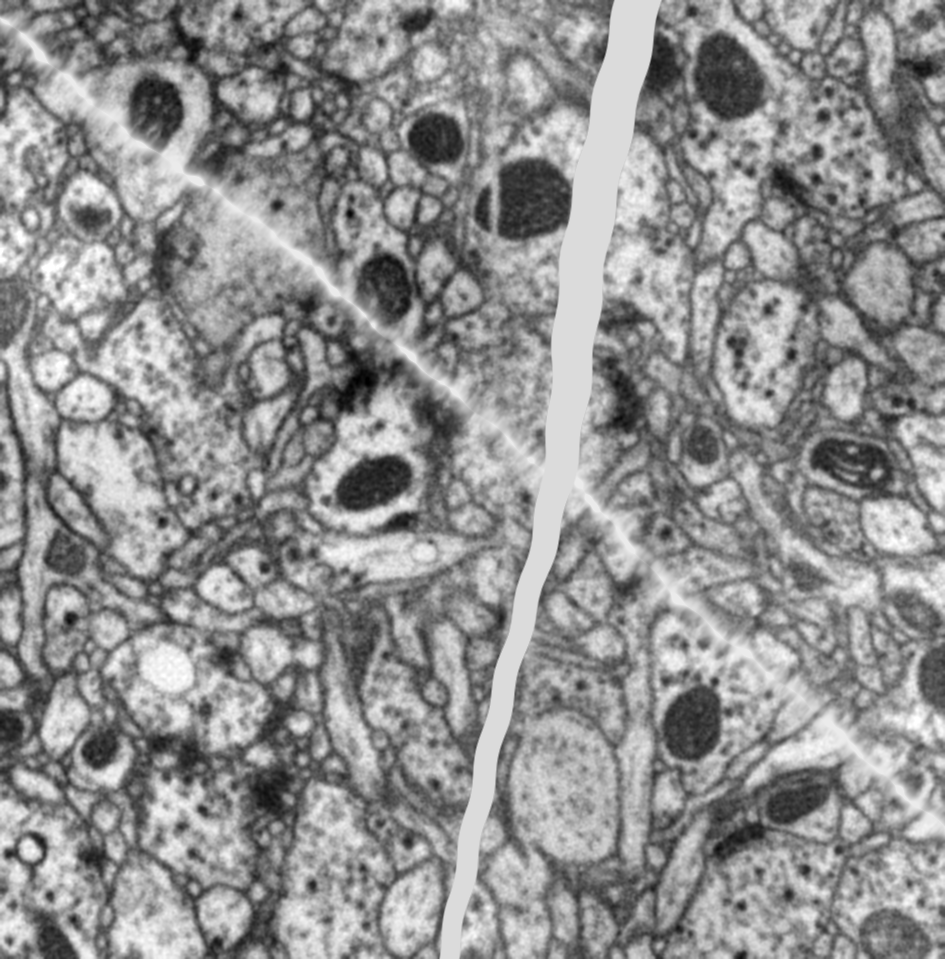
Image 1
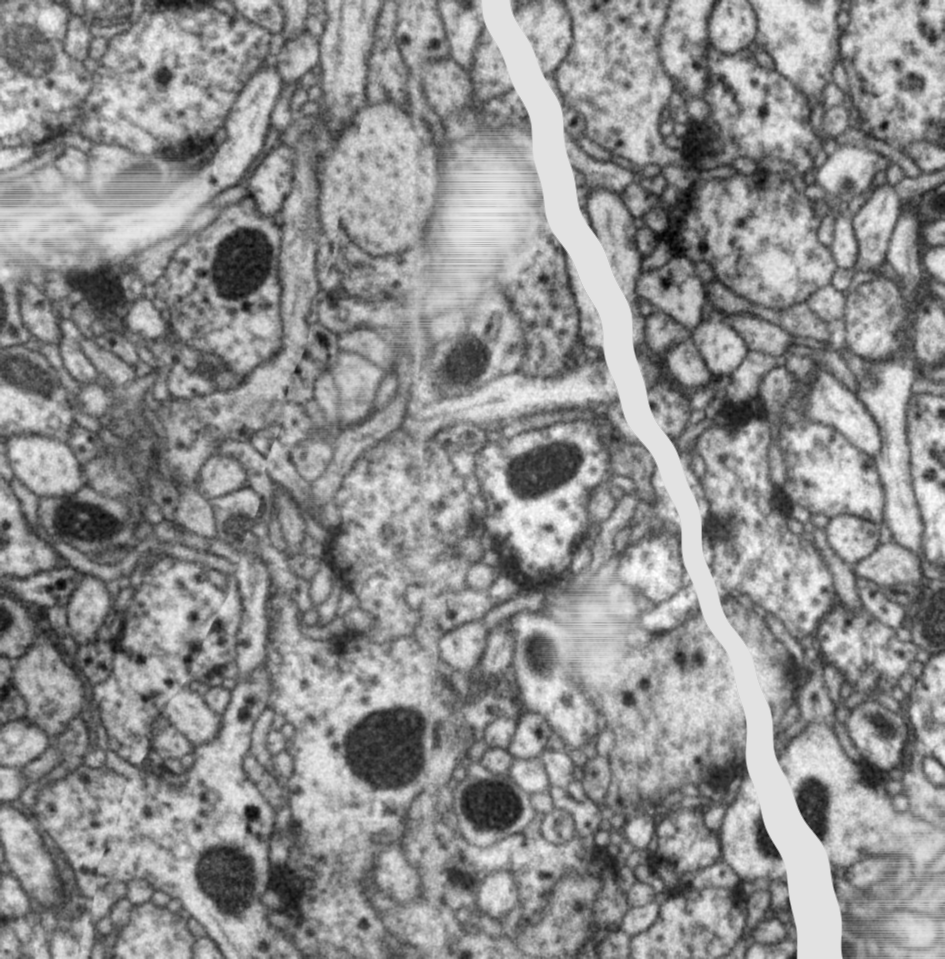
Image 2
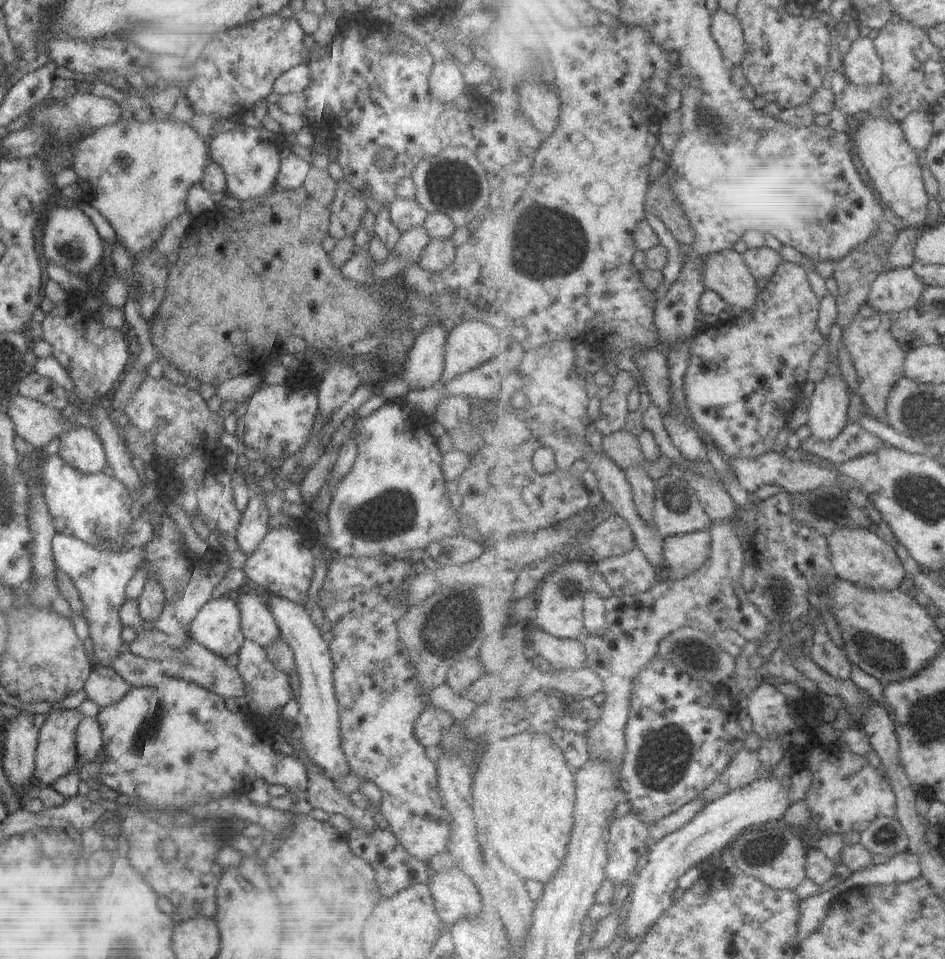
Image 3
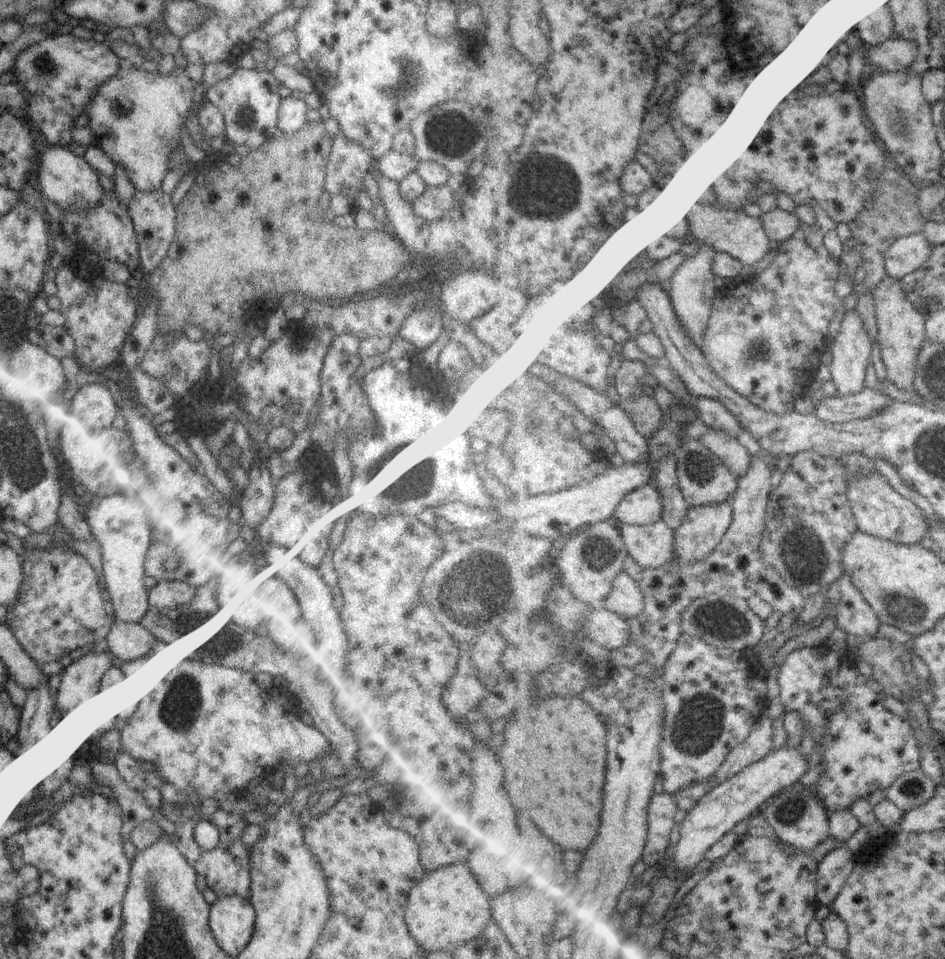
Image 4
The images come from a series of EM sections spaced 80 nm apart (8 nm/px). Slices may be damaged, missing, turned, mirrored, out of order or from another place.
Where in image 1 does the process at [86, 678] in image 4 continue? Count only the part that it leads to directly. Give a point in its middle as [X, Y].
[63, 717]

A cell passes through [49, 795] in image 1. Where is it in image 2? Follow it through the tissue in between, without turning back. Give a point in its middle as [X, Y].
[929, 157]

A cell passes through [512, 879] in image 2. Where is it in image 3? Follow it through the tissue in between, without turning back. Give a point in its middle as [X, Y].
[446, 83]

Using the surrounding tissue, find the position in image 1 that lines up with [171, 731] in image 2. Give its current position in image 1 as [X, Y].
[779, 227]

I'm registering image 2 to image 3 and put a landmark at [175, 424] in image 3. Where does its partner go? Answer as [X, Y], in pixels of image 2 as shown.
[765, 563]

